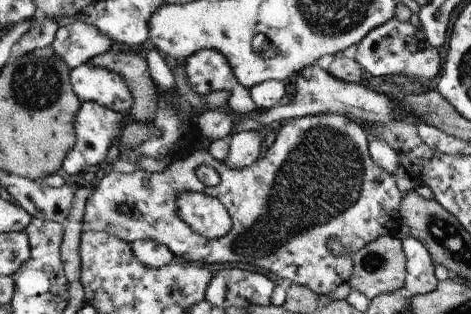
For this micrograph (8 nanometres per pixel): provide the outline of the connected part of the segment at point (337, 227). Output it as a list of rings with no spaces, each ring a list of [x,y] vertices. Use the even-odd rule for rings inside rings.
[[[319,113],[317,115],[295,118],[289,120],[289,122],[285,122],[285,126],[283,126],[281,130],[279,130],[279,134],[277,134],[277,139],[271,144],[271,148],[265,150],[265,156],[259,155],[257,160],[248,168],[233,169],[224,166],[224,163],[216,160],[209,154],[208,150],[196,150],[191,154],[187,154],[187,156],[181,156],[175,159],[171,165],[167,166],[163,172],[159,173],[152,174],[143,170],[137,170],[133,172],[133,174],[101,171],[97,182],[94,184],[94,190],[91,192],[89,198],[87,198],[87,203],[85,204],[85,216],[82,230],[107,232],[108,234],[116,235],[119,239],[123,239],[124,242],[129,244],[134,241],[141,241],[142,239],[155,240],[157,243],[165,244],[172,251],[174,256],[185,259],[187,263],[205,263],[207,265],[242,263],[243,265],[250,265],[251,267],[257,266],[257,268],[261,268],[261,270],[265,270],[265,272],[269,272],[269,274],[275,274],[275,276],[282,278],[286,284],[294,283],[295,285],[307,286],[311,291],[315,291],[319,296],[324,297],[325,295],[329,295],[329,292],[333,292],[338,286],[342,286],[351,281],[355,268],[355,255],[362,249],[365,249],[365,246],[368,246],[371,242],[377,241],[377,238],[391,235],[391,218],[393,218],[393,224],[399,220],[401,192],[397,190],[393,176],[389,176],[388,172],[373,160],[368,148],[369,144],[369,135],[366,133],[364,126],[359,126],[357,122],[349,120],[346,115],[339,115],[338,113]],[[200,166],[214,168],[221,178],[221,182],[212,188],[205,186],[196,176],[196,170]],[[182,191],[201,192],[201,194],[205,194],[206,196],[217,198],[217,200],[225,206],[225,209],[231,216],[232,228],[229,230],[229,233],[225,234],[225,237],[215,239],[205,239],[203,235],[196,234],[196,232],[180,218],[177,212],[177,200],[179,200]],[[122,204],[129,209],[127,214],[121,214],[121,212],[119,212],[119,207]],[[331,238],[341,243],[341,246],[345,249],[344,256],[336,257],[335,254],[327,248],[327,244]]]

